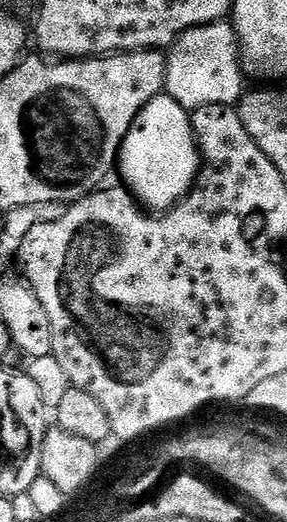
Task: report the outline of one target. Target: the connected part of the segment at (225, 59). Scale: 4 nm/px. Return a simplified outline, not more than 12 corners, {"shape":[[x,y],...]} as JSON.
{"shape":[[230,22],[189,28],[166,56],[165,91],[188,110],[244,95]]}

